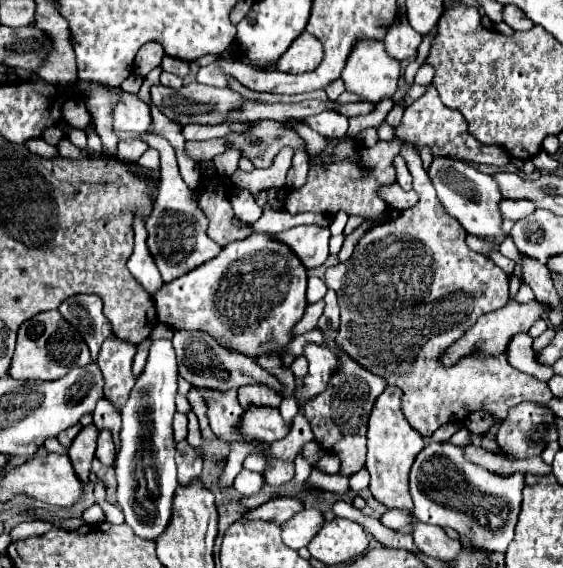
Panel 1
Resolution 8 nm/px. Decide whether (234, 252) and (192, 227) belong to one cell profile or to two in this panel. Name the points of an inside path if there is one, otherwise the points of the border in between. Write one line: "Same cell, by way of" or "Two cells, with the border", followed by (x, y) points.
Two cells, with the border (164, 283), (177, 280), (189, 273), (189, 271), (199, 267), (199, 265), (204, 265), (207, 261), (214, 259), (221, 253), (223, 247)

